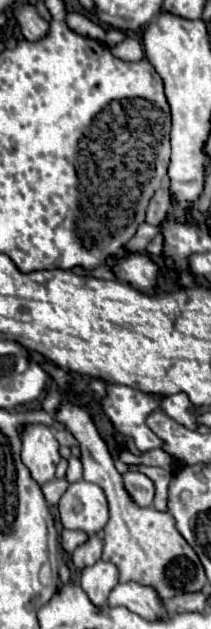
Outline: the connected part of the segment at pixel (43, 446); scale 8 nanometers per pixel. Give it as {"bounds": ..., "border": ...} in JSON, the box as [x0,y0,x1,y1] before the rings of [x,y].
{"bounds":[22,425,60,487],"border":[[[26,425],[22,435],[22,463],[28,467],[32,479],[42,487],[56,479],[56,465],[60,461],[58,441],[46,425]]]}

